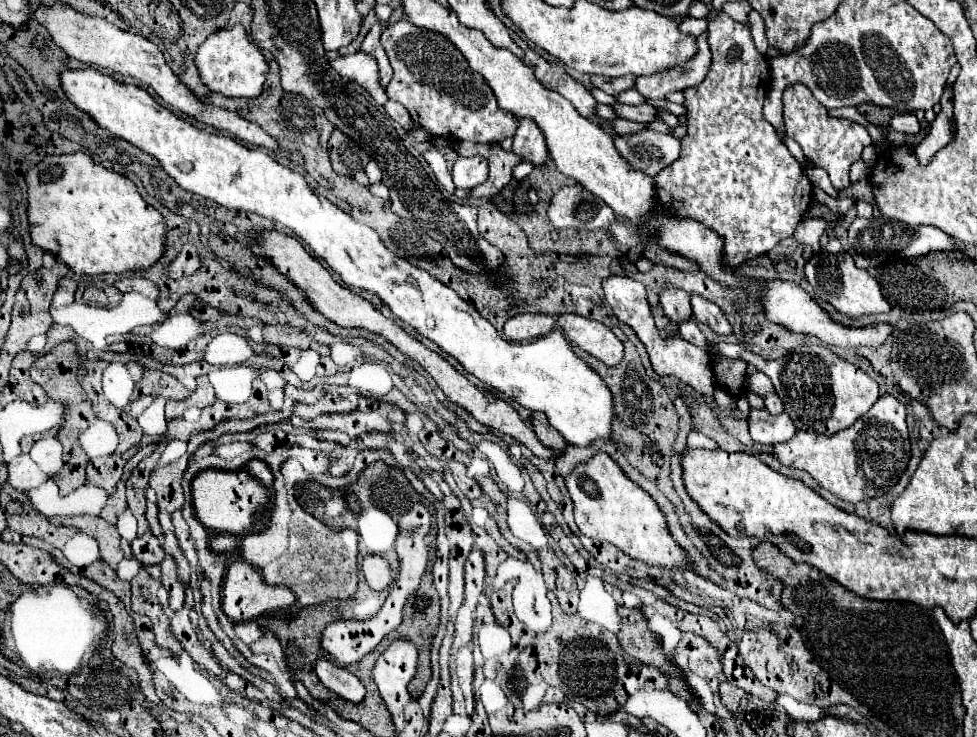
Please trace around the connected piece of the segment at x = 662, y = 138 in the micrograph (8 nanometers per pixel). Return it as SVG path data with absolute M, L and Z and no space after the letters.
M652 130L616 136L614 144L620 154L632 164L632 168L642 170L648 176L660 174L664 166L670 166L680 158L680 140L670 134L660 134Z

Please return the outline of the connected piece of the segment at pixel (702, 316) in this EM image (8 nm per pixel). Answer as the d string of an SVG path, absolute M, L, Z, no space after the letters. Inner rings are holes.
M690 294L694 318L702 324L708 324L716 334L732 334L732 326L726 320L724 312L710 300L702 298L700 294Z

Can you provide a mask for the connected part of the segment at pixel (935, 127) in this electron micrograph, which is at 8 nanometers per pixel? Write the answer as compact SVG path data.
M946 86L942 98L940 98L940 112L936 114L934 122L930 124L928 136L916 146L916 156L922 164L928 164L930 158L948 144L952 138L952 86Z

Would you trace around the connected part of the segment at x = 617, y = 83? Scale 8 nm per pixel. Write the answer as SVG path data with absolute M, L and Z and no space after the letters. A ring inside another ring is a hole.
M626 74L620 78L604 78L604 76L592 76L592 84L600 90L604 90L606 94L618 96L630 88L634 88L636 84L636 76L634 74Z

